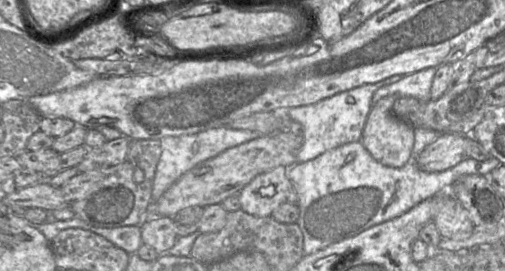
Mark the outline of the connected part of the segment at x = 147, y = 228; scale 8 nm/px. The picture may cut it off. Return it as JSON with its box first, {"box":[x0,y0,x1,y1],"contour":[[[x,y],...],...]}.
{"box":[140,217,179,254],"contour":[[[171,217],[149,218],[140,228],[143,244],[152,247],[158,254],[172,248],[179,238]]]}

